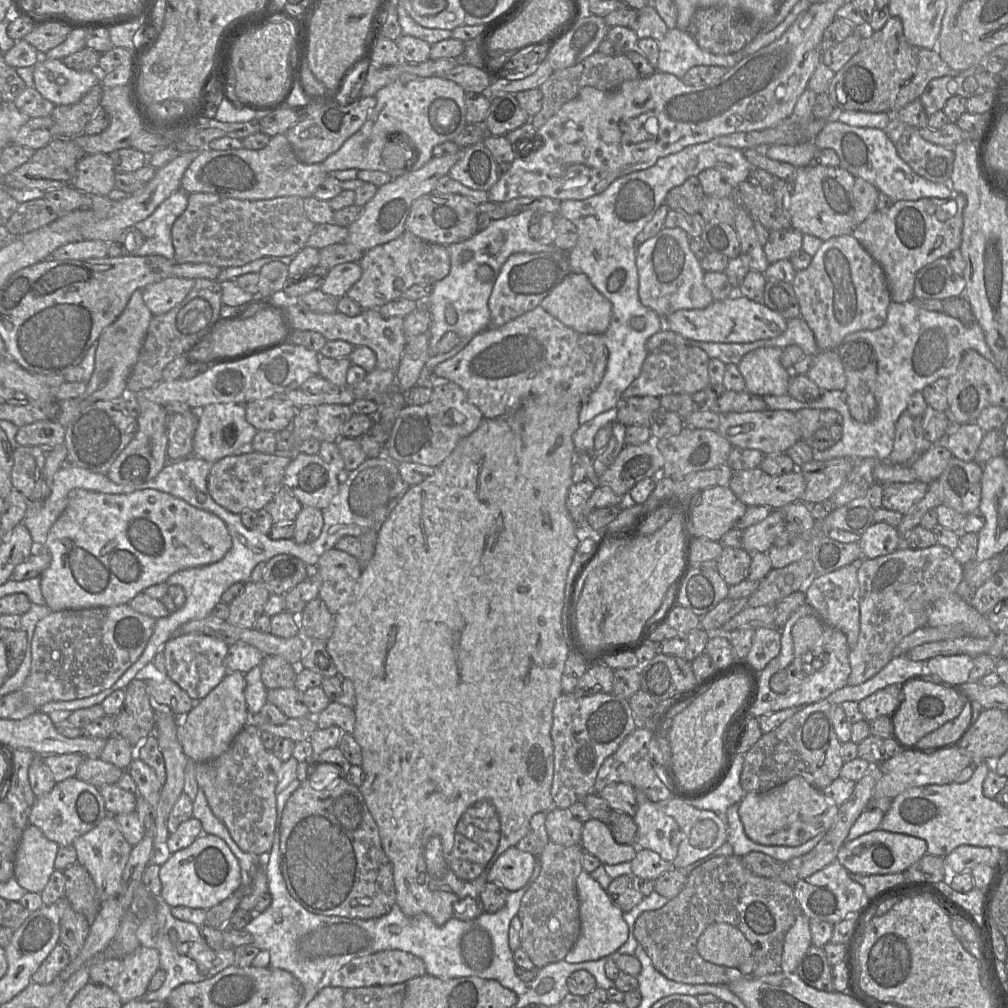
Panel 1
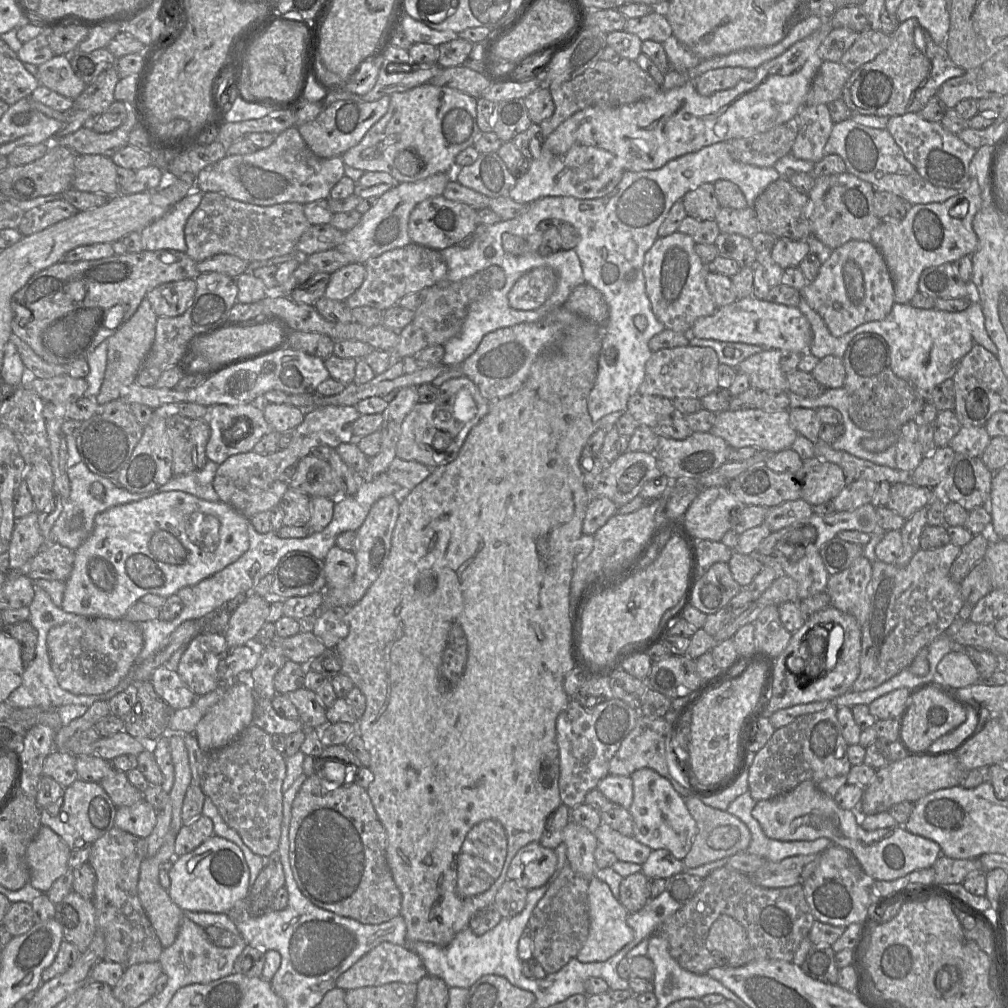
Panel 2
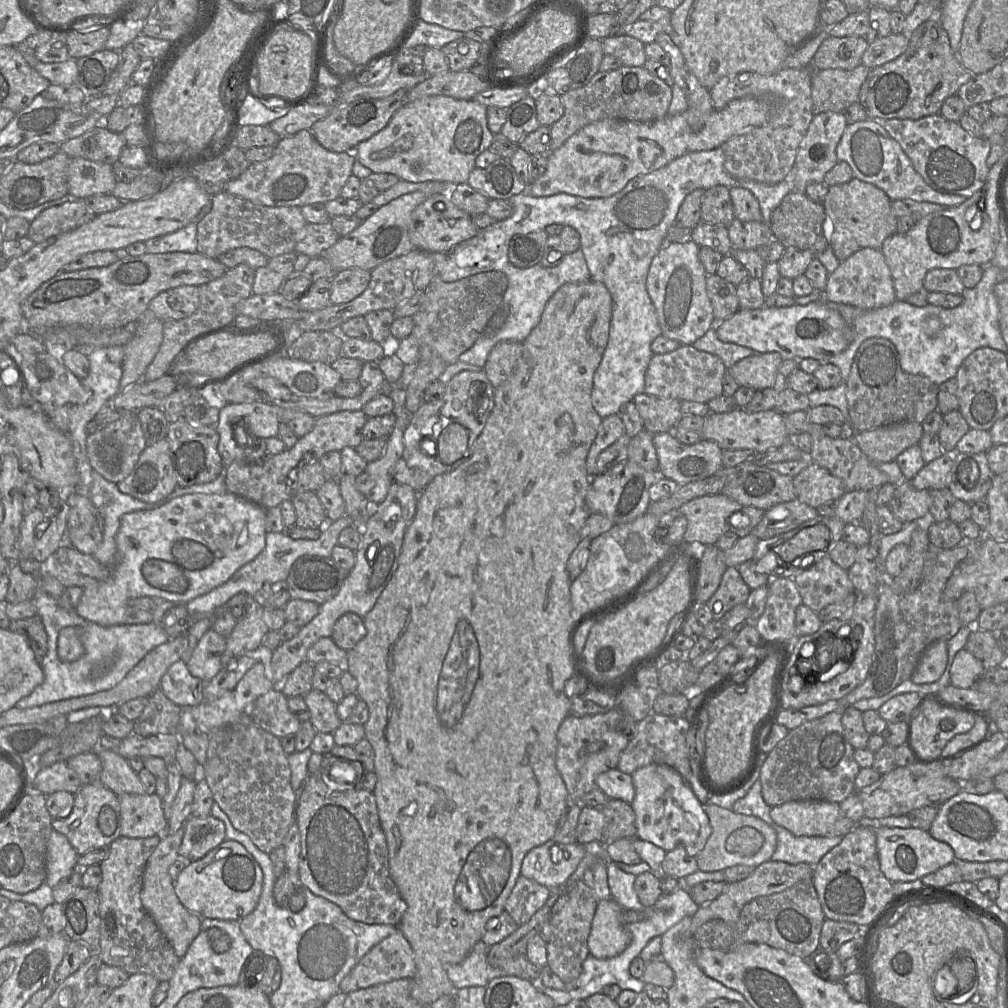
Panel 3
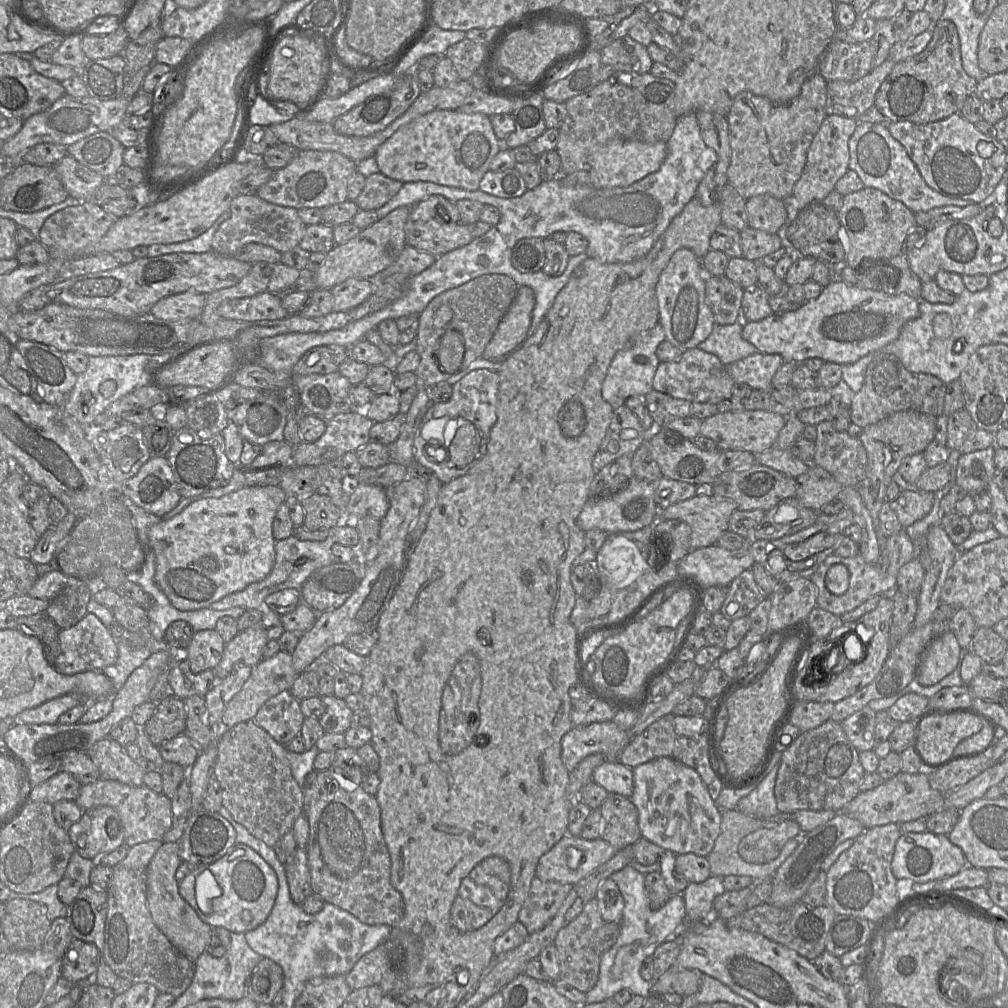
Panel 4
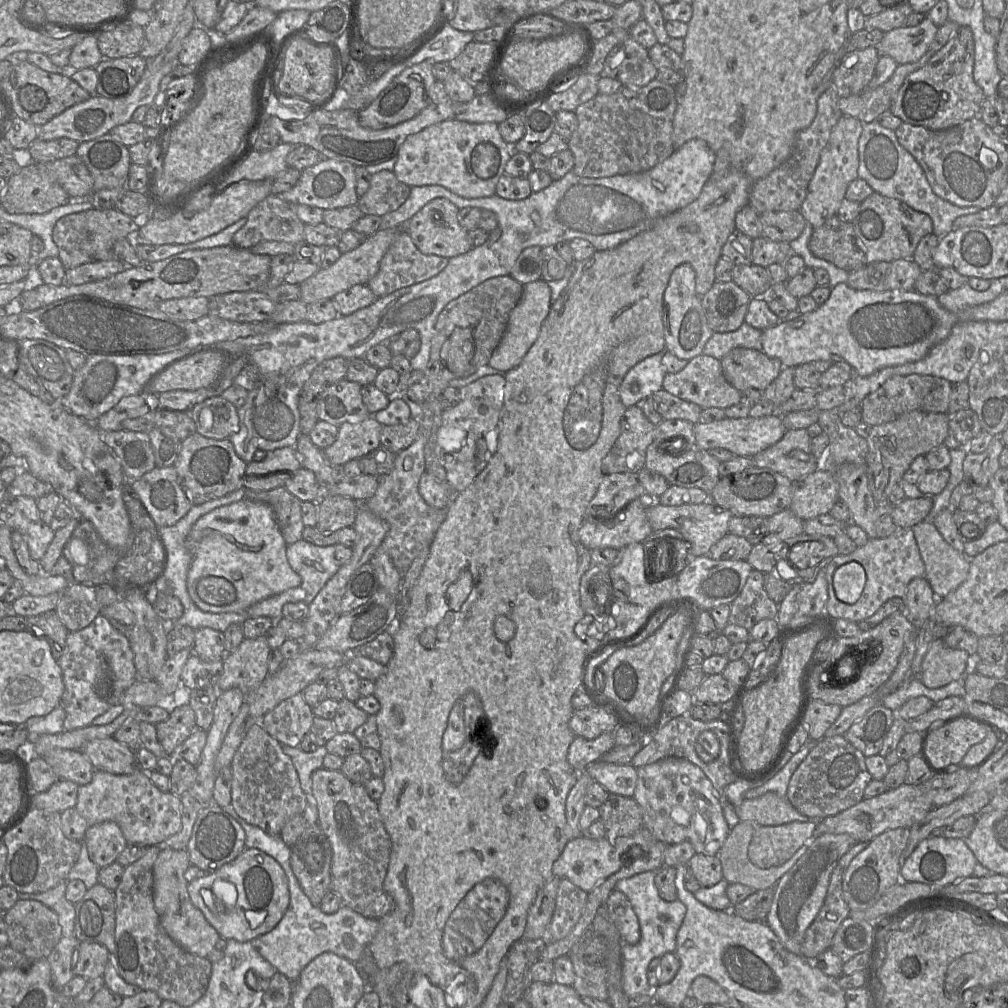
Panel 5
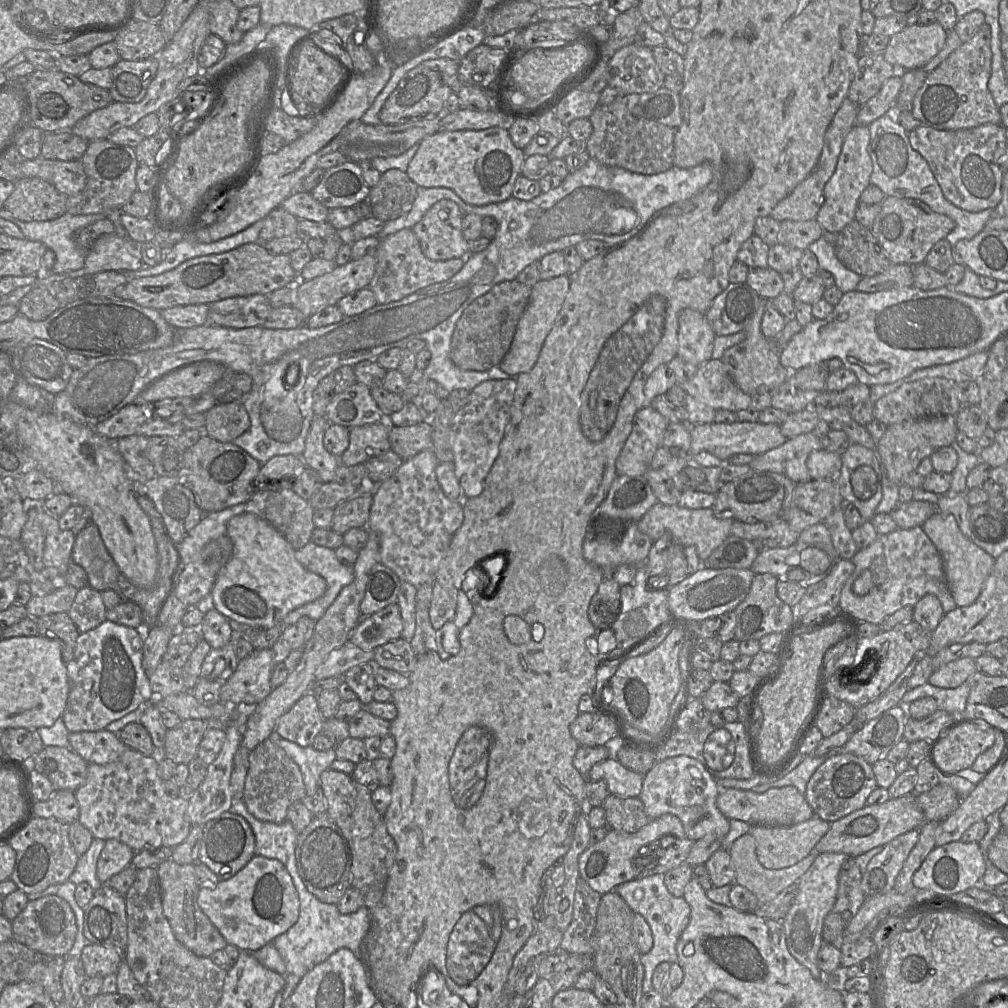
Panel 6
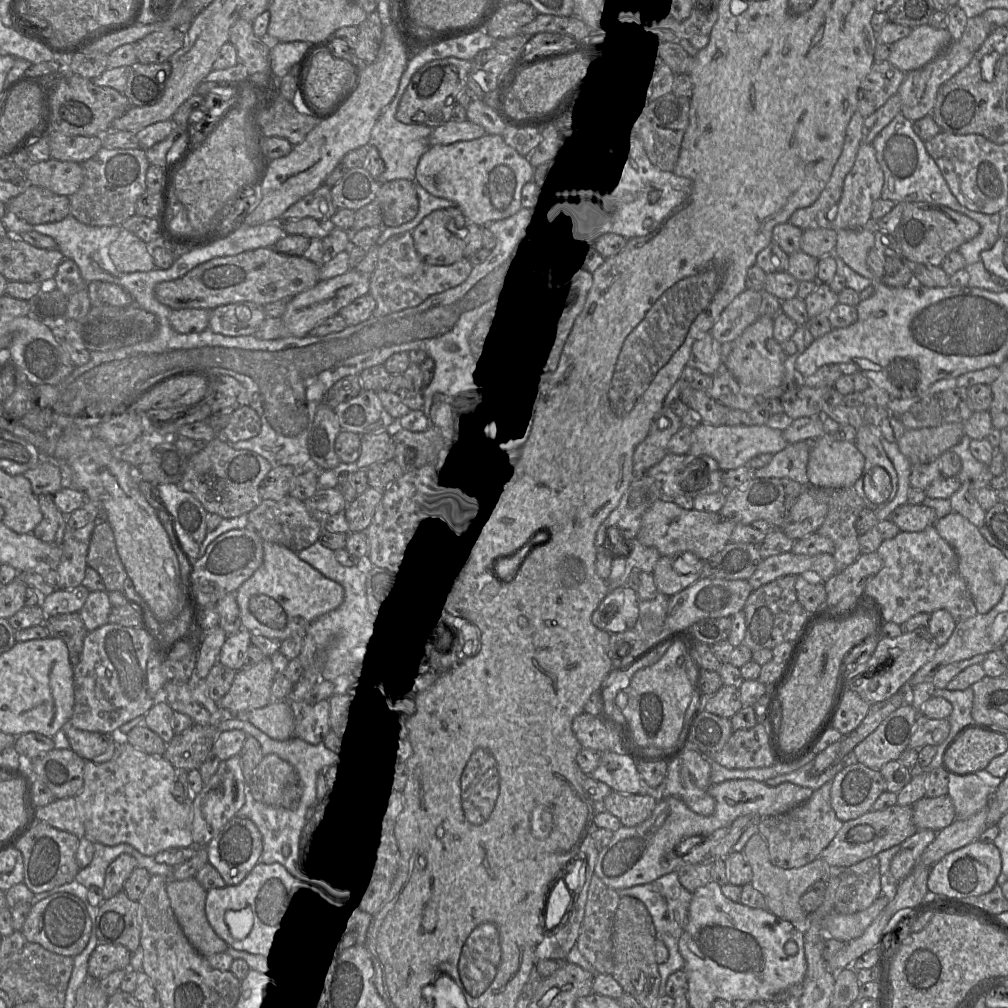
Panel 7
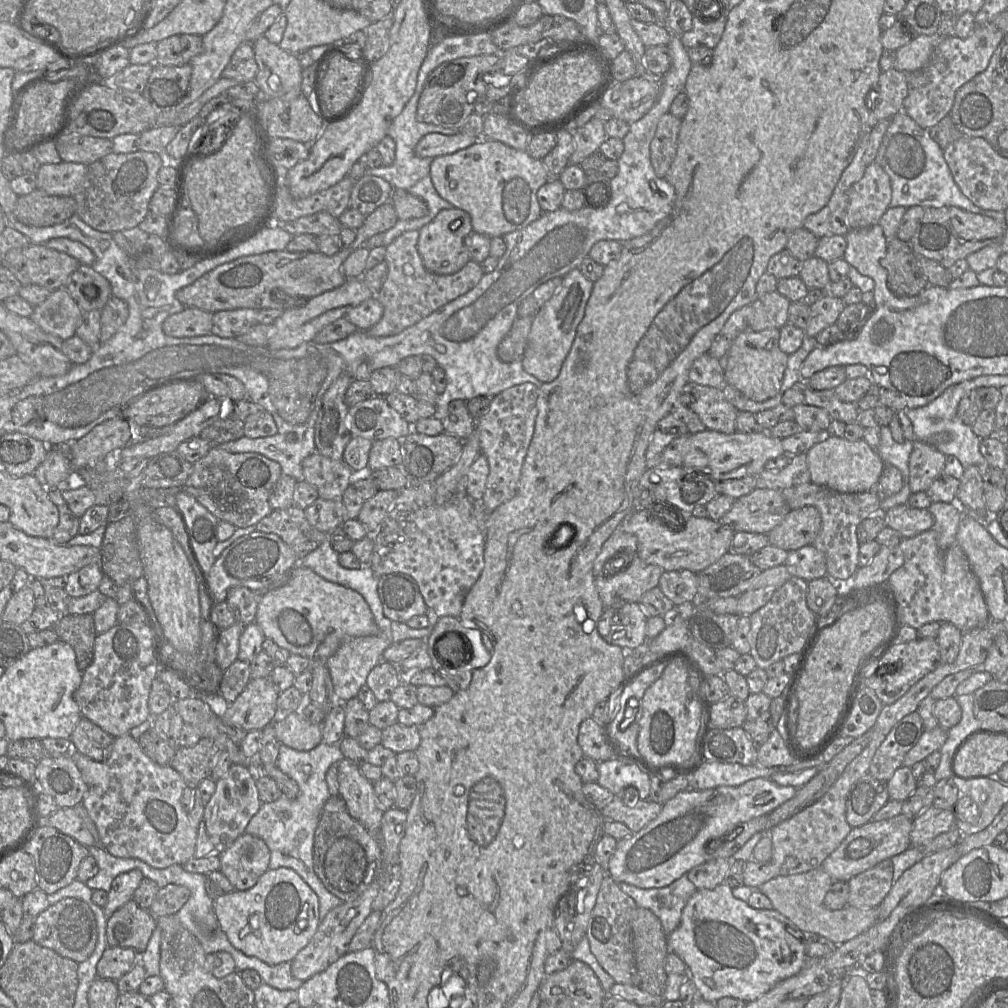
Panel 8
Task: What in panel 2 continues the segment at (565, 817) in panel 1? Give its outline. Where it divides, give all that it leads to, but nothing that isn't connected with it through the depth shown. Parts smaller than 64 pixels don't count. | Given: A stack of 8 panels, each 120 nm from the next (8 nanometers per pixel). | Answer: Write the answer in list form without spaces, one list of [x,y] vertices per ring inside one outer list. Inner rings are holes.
[[[570,821],[563,830],[563,844],[572,869],[588,880],[595,877],[599,869],[594,856],[598,847],[594,832],[579,823]]]

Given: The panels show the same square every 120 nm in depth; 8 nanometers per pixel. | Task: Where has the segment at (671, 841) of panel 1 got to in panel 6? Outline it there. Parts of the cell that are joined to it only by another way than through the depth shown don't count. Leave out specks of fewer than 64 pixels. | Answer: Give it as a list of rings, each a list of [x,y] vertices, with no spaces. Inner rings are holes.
[[[676,756],[657,762],[649,772],[643,776],[643,786],[639,799],[644,805],[650,820],[666,814],[675,815],[682,822],[686,838],[698,841],[704,837],[725,838],[729,832],[728,819],[720,812],[716,805],[719,794],[717,781],[699,761],[688,756]]]

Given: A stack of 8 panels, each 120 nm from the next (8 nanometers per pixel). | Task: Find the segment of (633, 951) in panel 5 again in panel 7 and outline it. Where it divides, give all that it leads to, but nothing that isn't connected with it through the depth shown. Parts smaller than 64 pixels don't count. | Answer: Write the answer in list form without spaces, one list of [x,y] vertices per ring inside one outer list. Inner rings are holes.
[[[677,872],[666,874],[648,884],[616,891],[620,897],[631,896],[640,900],[650,913],[656,928],[656,937],[664,943],[669,951],[667,961],[658,965],[661,980],[666,982],[670,974],[678,970],[684,970],[685,961],[679,952],[679,940],[687,924],[688,911],[693,893],[681,885]]]

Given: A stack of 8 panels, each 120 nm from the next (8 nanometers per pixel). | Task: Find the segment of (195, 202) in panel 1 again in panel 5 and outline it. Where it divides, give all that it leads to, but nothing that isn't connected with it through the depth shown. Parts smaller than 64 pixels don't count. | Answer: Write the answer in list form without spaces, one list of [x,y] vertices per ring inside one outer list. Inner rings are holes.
[[[270,194],[246,216],[246,222],[233,236],[232,245],[250,249],[262,241],[297,244],[304,241],[305,224],[279,195]]]

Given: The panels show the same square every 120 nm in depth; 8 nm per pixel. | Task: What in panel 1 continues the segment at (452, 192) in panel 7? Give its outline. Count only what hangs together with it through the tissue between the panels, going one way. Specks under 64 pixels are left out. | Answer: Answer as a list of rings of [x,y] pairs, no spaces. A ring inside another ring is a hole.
[[[442,77],[415,78],[394,81],[376,94],[376,105],[362,127],[322,163],[330,174],[337,170],[375,170],[388,173],[392,178],[417,170],[433,157],[433,148],[452,141],[467,125],[465,91],[457,83]],[[391,134],[406,135],[413,143],[411,161],[402,169],[390,169],[382,161],[382,150]]]

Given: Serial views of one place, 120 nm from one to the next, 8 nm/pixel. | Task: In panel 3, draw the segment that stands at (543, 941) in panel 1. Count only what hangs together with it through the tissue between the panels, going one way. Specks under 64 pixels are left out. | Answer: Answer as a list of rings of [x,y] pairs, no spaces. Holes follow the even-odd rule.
[[[578,880],[567,895],[561,895],[552,906],[540,928],[540,936],[546,943],[547,965],[565,983],[573,983],[581,974],[585,959],[589,956],[588,937],[598,900],[583,880]]]

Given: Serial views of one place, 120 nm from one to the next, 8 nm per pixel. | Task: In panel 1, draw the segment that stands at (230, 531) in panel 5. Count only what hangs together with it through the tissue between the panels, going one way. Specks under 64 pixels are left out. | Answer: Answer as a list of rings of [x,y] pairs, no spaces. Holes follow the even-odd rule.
[[[77,488],[69,493],[68,505],[51,527],[44,543],[44,547],[51,555],[51,562],[48,568],[40,575],[41,592],[46,606],[52,611],[128,604],[137,594],[143,592],[149,586],[166,582],[175,572],[218,562],[227,554],[231,546],[231,535],[221,518],[212,513],[195,508],[184,500],[170,494],[152,489],[136,491],[130,494],[105,494]]]

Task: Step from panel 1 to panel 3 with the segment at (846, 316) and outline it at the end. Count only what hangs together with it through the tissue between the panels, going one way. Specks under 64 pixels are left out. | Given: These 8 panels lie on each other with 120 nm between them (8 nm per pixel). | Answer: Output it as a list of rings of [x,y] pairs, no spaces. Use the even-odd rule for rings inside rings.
[[[862,248],[840,262],[837,269],[829,274],[821,293],[828,303],[851,305],[863,310],[886,307],[896,300],[890,268],[881,249],[875,248]]]

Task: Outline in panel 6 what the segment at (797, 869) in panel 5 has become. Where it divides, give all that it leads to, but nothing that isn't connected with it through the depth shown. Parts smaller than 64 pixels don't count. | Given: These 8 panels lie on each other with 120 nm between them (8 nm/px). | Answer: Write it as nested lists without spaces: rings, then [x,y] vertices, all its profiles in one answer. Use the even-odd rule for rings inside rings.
[[[842,853],[818,854],[810,868],[796,882],[796,896],[782,920],[790,954],[816,979],[824,980],[818,967],[818,954],[824,944],[823,924],[836,902],[840,870],[849,859],[849,856]]]

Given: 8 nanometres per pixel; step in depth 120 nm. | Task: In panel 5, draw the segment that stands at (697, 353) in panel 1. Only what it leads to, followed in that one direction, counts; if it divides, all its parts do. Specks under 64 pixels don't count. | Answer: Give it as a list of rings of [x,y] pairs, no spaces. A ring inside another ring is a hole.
[[[700,354],[688,361],[687,365],[679,372],[666,373],[662,389],[678,398],[693,402],[703,408],[722,408],[740,403],[740,391],[733,387],[725,378],[720,360]]]

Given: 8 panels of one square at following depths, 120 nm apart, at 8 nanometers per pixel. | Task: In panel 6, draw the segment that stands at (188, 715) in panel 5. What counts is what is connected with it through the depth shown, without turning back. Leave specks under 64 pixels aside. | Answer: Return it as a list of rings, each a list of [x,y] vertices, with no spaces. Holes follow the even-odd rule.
[[[200,719],[182,720],[177,727],[167,729],[164,747],[157,755],[188,765],[197,758],[199,744],[209,728],[209,723]]]

